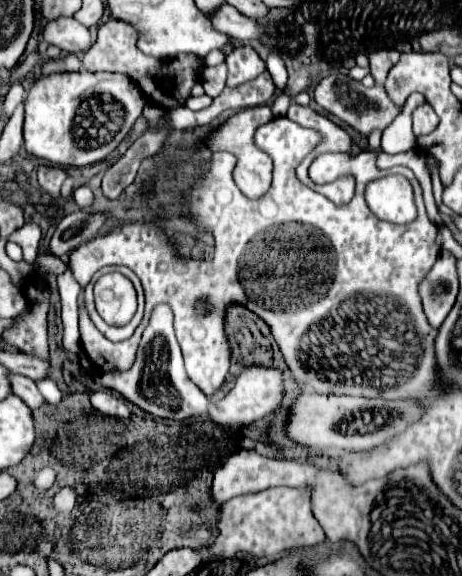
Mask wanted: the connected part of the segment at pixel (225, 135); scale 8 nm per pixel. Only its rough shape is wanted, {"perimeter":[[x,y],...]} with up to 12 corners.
{"perimeter":[[236,114],[206,140],[238,156],[233,178],[248,198],[270,188],[272,160]]}

